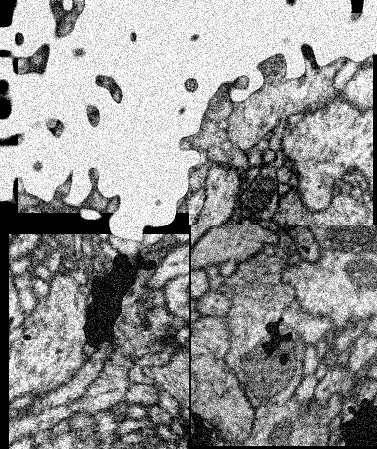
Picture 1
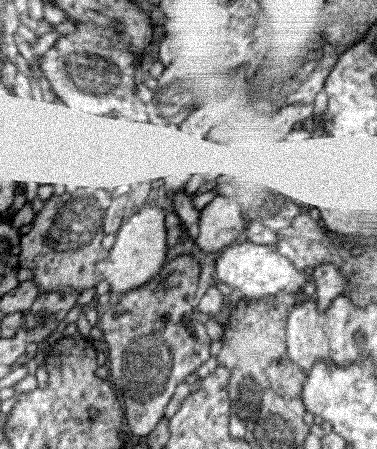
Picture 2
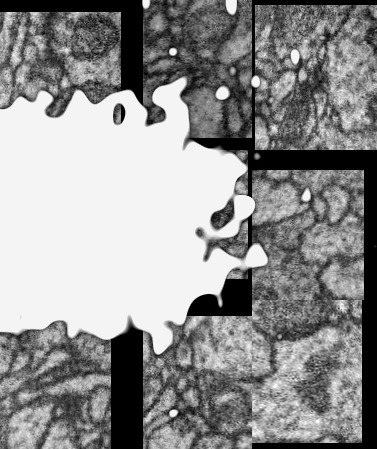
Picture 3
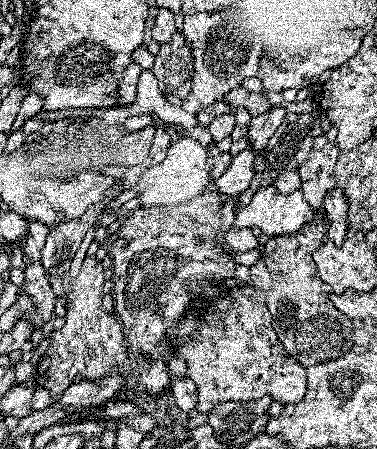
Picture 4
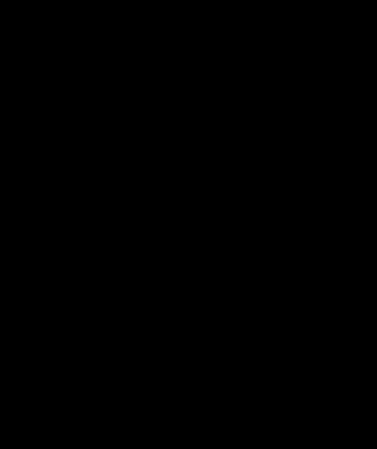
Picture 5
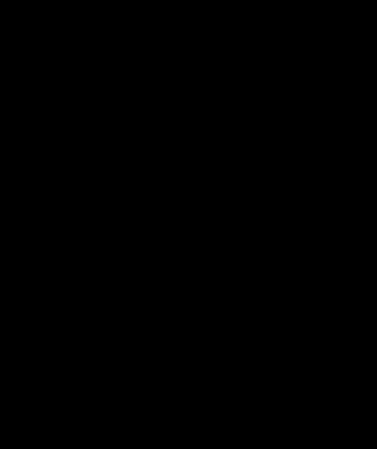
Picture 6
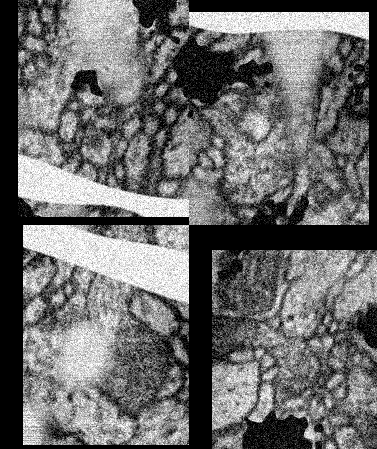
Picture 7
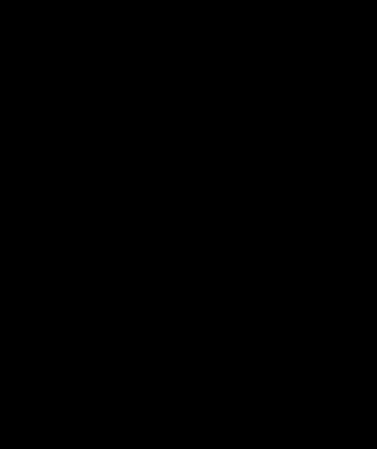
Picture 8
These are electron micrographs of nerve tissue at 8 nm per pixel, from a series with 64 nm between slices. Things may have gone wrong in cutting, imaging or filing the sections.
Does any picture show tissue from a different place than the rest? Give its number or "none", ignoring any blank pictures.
none

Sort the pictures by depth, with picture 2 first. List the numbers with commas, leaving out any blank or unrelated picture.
2, 3, 4, 1, 7

